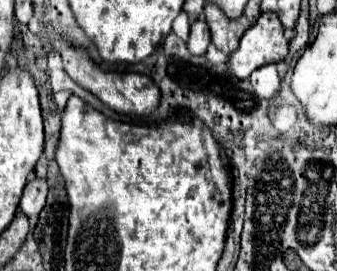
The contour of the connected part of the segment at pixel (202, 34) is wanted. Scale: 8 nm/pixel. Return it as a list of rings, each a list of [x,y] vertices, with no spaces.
[[[198,19],[196,23],[192,23],[190,27],[190,39],[188,39],[188,49],[192,55],[204,55],[206,49],[210,45],[210,31],[208,25]]]

